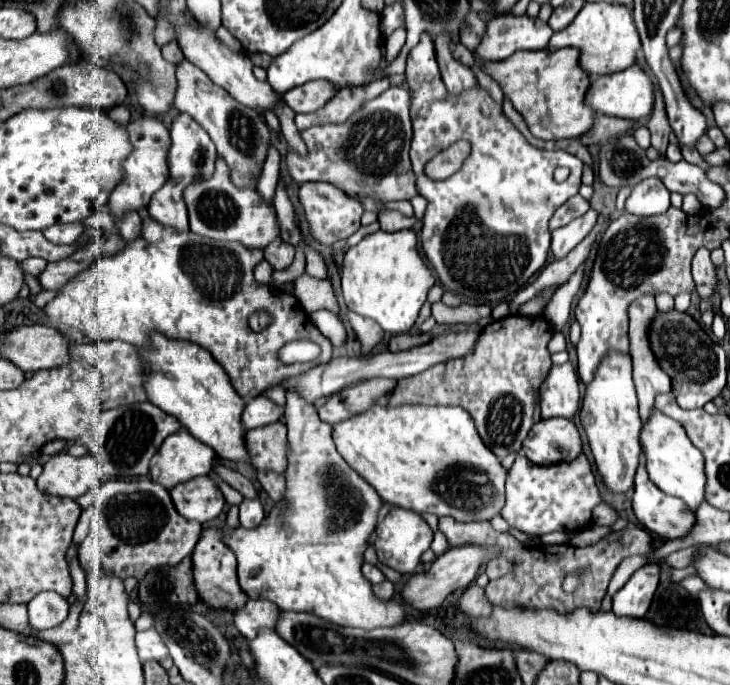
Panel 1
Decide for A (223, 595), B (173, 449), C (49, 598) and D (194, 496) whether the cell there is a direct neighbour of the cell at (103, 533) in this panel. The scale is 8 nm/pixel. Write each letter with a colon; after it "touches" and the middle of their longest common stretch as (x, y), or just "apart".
A: touches (196, 543)
B: touches (159, 482)
C: apart
D: touches (178, 511)

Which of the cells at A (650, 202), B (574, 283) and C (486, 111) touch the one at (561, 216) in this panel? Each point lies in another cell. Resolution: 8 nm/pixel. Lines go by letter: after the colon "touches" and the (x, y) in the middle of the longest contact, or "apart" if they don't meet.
A: apart
B: apart
C: touches (558, 209)

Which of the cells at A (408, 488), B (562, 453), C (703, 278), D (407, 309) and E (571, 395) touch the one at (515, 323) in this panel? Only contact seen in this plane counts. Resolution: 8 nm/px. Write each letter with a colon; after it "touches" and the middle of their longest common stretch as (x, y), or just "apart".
A: touches (452, 405)
B: touches (528, 433)
C: apart
D: apart
E: touches (539, 392)

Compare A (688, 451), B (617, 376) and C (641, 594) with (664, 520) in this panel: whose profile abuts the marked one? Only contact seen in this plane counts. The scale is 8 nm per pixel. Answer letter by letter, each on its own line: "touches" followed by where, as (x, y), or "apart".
A: touches (662, 490)
B: touches (636, 470)
C: apart

